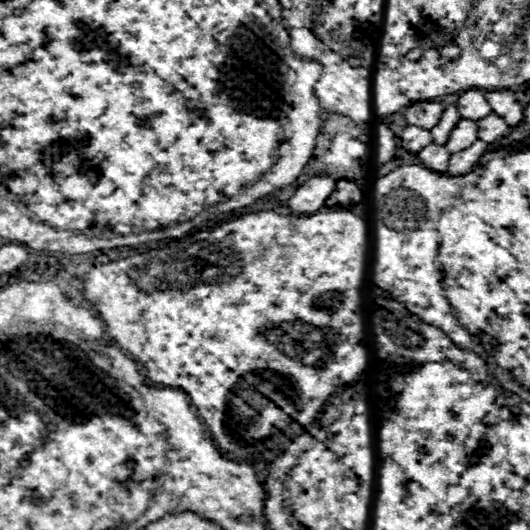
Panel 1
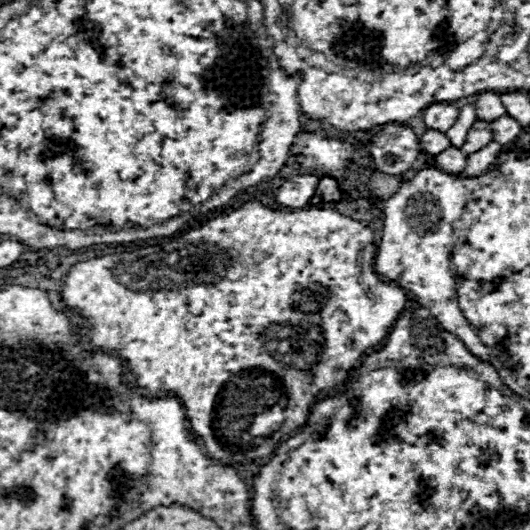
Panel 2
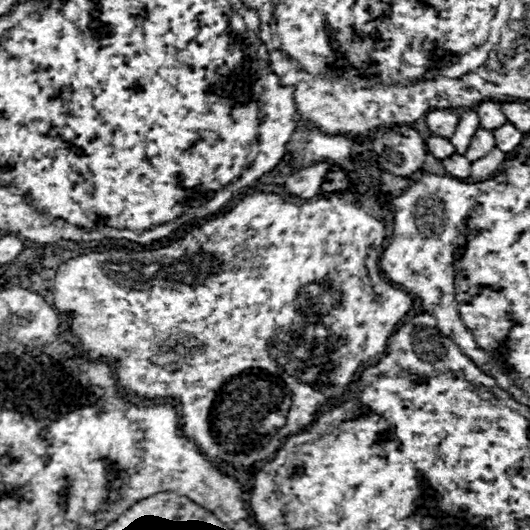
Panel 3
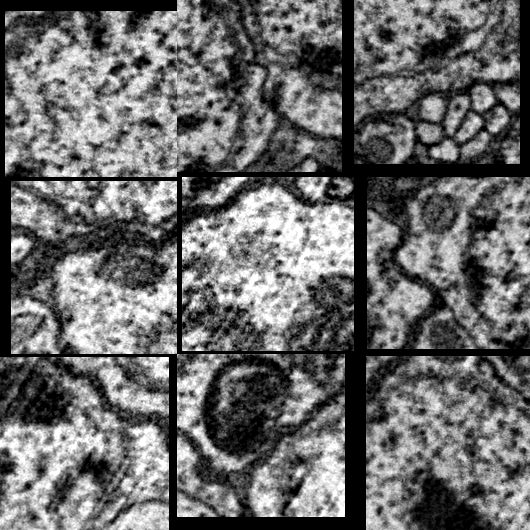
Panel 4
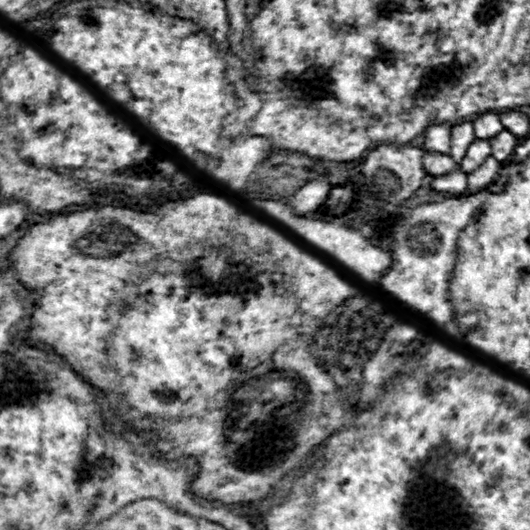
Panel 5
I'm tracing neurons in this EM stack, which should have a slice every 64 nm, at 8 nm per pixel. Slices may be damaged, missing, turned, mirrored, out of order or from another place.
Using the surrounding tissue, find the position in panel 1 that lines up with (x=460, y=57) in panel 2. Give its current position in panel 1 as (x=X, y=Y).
(x=445, y=56)

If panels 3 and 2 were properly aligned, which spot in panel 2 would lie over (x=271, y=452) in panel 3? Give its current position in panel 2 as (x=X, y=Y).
(x=273, y=457)

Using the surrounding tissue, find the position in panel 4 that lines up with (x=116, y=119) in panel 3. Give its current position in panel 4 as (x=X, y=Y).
(x=117, y=126)

